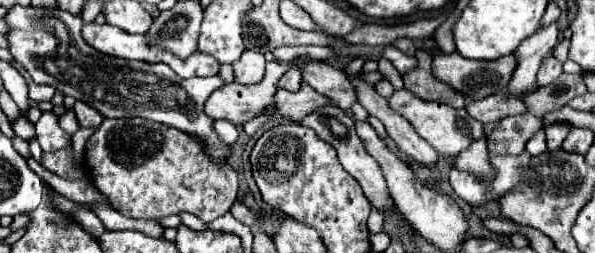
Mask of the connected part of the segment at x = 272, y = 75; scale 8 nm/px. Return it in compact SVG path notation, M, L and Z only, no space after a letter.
M302 56L294 58L288 64L267 62L267 74L265 74L265 78L263 78L263 82L259 82L259 84L249 84L249 86L243 86L243 84L233 82L233 84L221 86L221 88L215 90L215 92L209 96L209 100L205 102L205 114L207 114L209 118L213 118L213 120L229 120L229 122L235 124L235 126L237 126L237 124L245 124L247 120L255 118L263 108L267 108L267 106L273 104L273 94L275 94L275 90L277 90L275 82L279 80L279 76L281 76L283 72L287 72L291 67L301 68L309 61L311 61L311 58Z

